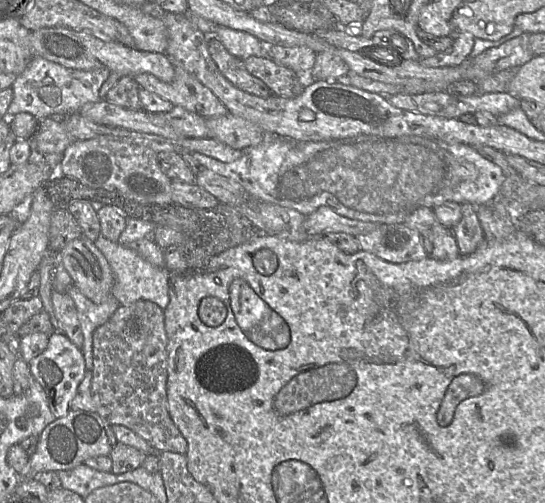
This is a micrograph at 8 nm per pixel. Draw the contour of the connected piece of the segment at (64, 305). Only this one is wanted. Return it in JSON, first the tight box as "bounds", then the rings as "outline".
{"bounds":[52,292,83,349],"outline":[[[52,292],[54,314],[59,330],[79,349],[83,347],[83,334],[75,303],[67,292]]]}

